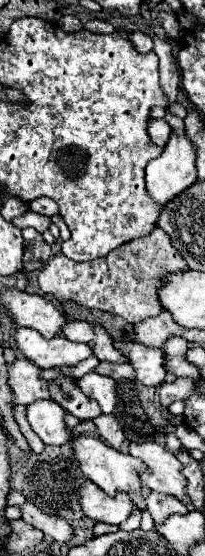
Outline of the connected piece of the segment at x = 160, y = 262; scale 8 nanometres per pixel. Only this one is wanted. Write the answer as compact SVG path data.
M157 226L147 238L131 240L119 250L111 250L111 254L93 262L73 262L65 254L57 252L39 272L37 280L39 288L45 294L53 294L57 300L73 300L85 308L117 314L135 324L163 310L159 308L157 300L157 282L161 282L163 274L179 270L187 270L187 262L179 258L179 252L171 246L167 234L163 234L163 230Z

